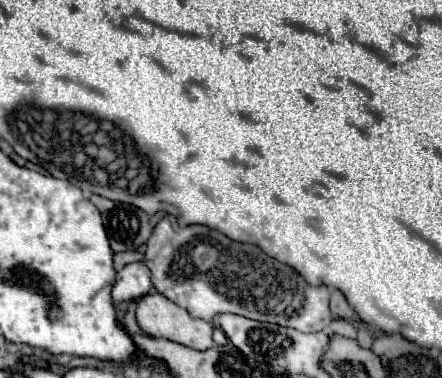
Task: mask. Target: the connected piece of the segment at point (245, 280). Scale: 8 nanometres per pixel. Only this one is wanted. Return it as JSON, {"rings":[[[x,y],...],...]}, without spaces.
{"rings":[[[164,216],[148,240],[144,264],[152,270],[154,288],[200,320],[232,312],[300,332],[328,330],[332,322],[328,286],[308,286],[292,268],[282,266],[258,246],[234,242],[202,224],[182,228],[174,216]]]}

